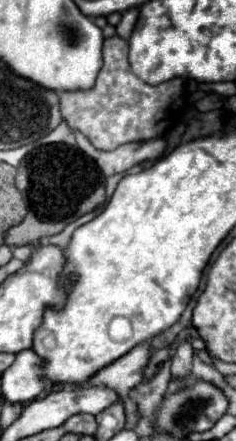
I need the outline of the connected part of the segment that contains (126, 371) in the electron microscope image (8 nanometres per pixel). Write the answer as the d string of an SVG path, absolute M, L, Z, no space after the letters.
M148 342L138 344L122 358L98 370L84 386L106 386L114 390L120 398L126 398L128 392L142 382L142 372L148 364L148 348Z

